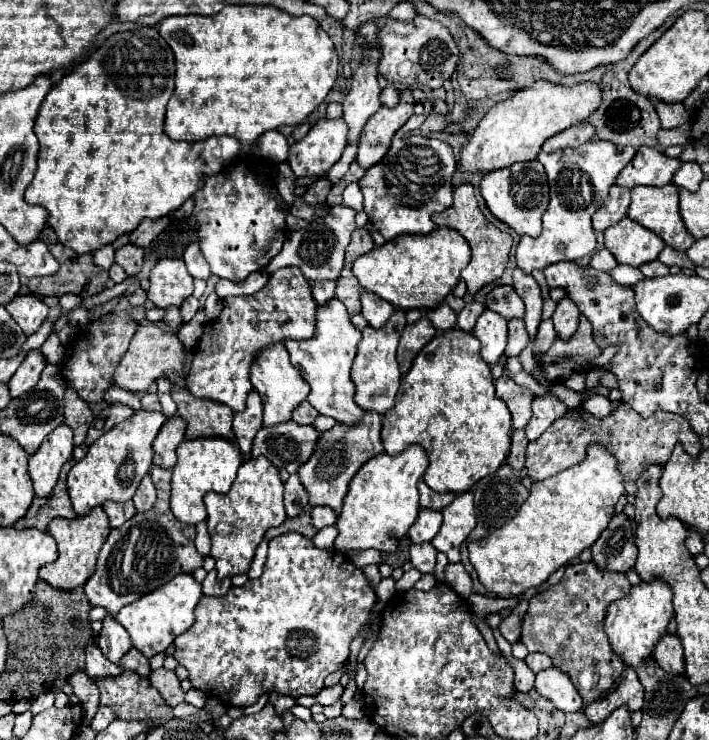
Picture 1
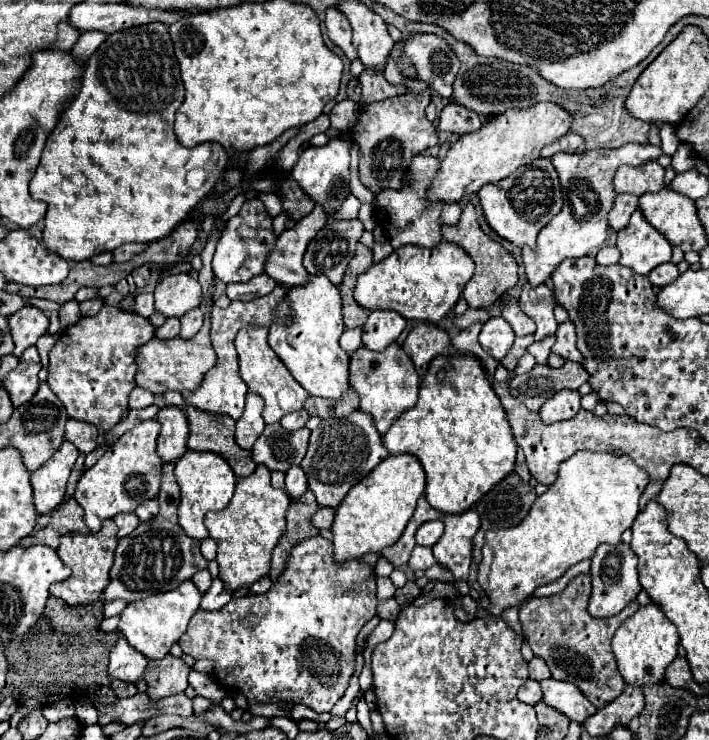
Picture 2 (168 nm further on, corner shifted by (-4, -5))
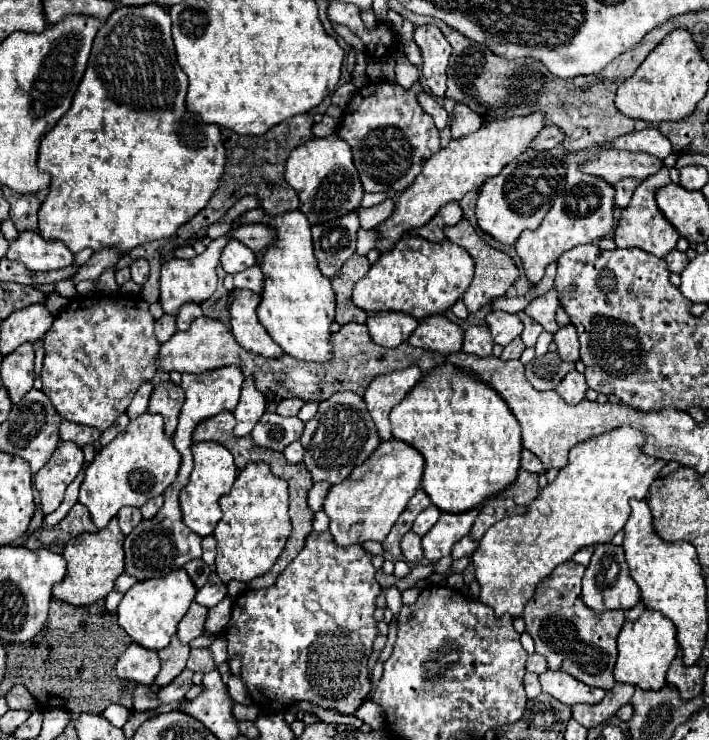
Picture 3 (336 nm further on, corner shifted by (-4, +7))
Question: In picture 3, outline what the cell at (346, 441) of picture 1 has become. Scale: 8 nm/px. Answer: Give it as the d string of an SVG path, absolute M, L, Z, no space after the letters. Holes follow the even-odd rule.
M337 392L319 404L319 412L305 424L305 432L299 442L305 448L305 466L311 472L313 482L339 484L355 466L363 464L373 454L381 444L381 438L363 398L355 392Z

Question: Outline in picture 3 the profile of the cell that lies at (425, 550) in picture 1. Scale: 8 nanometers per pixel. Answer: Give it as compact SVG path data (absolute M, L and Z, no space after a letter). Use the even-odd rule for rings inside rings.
M407 532L407 534L403 536L401 550L403 550L405 560L409 560L409 562L419 562L419 560L423 560L423 544L421 544L421 538L419 538L415 532Z

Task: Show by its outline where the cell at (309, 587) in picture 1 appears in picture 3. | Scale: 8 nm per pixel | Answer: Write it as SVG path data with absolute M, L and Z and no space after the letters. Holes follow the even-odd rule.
M311 532L299 556L279 574L273 586L263 590L249 590L249 594L243 594L243 604L233 604L231 620L223 634L211 634L205 630L205 636L211 640L217 636L227 640L229 660L241 660L243 682L263 712L283 712L293 702L305 700L329 710L337 710L341 714L355 714L359 704L369 696L371 684L367 660L371 656L371 644L377 636L373 612L375 600L381 594L371 558L373 554L367 552L361 544L341 548L333 544L329 532Z

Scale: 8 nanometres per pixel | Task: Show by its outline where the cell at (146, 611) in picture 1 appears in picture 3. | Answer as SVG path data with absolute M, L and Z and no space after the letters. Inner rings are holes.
M183 568L173 570L171 574L163 578L151 578L147 582L137 582L125 592L117 608L119 626L125 628L125 632L133 638L133 642L141 644L143 648L161 650L169 644L171 636L177 632L177 624L181 622L191 602L195 600L195 594L197 594L197 588Z

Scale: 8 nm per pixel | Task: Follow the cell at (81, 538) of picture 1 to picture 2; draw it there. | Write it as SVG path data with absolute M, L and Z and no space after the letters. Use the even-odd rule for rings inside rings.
M105 520L103 528L97 534L65 534L59 544L59 558L65 566L71 568L71 576L59 584L51 586L51 596L63 600L69 606L81 606L81 604L93 604L101 600L101 592L109 584L109 570L113 566L113 556L117 548L117 526L113 520Z

